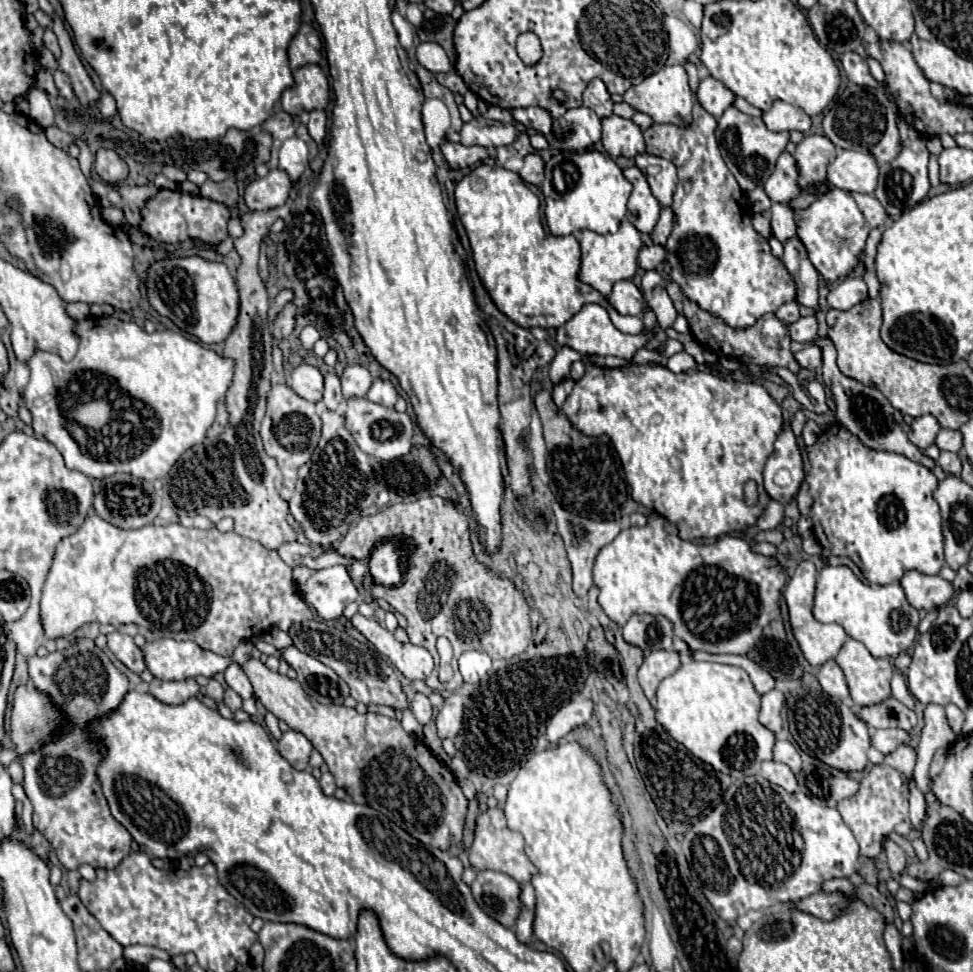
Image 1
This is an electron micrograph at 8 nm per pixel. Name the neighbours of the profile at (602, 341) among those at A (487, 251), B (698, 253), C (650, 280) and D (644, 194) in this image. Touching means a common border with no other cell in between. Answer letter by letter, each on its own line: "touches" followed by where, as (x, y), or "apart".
A: touches (610, 318)
B: apart
C: touches (654, 314)
D: apart

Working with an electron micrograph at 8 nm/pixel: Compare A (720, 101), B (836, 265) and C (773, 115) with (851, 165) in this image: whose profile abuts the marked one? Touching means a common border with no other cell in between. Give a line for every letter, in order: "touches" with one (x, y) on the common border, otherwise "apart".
A: apart
B: touches (851, 191)
C: apart

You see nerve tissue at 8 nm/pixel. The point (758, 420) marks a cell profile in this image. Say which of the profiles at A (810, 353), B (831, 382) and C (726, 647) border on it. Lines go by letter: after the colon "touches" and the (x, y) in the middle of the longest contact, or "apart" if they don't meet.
A: apart
B: apart
C: touches (684, 539)

